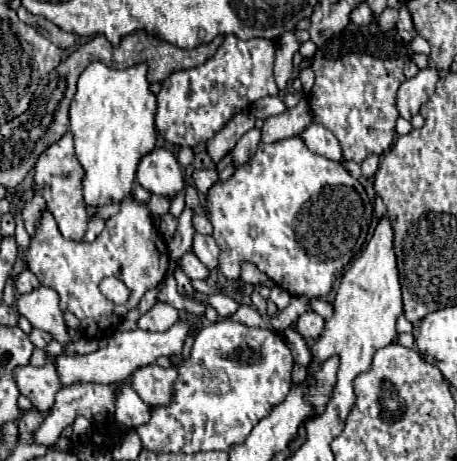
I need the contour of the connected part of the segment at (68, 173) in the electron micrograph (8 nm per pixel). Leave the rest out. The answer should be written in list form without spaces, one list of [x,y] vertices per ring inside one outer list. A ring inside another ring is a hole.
[[[65,134],[59,142],[51,144],[37,158],[35,174],[41,174],[41,194],[47,202],[49,212],[55,216],[55,222],[57,222],[61,234],[69,240],[83,240],[89,218],[87,218],[87,206],[83,206],[83,196],[79,194],[79,182],[83,178],[83,170],[79,170],[71,134]]]

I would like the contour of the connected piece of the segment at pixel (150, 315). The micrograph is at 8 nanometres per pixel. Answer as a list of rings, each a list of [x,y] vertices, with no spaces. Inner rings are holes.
[[[157,302],[147,314],[143,314],[137,322],[141,330],[151,330],[151,332],[163,332],[169,330],[175,322],[179,320],[179,314],[173,306],[165,302]]]

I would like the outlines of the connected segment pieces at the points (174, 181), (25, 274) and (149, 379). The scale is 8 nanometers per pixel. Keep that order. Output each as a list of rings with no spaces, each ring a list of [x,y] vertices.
[[[163,148],[145,154],[137,166],[137,182],[155,196],[175,198],[185,190],[183,168],[177,158]]]
[[[23,270],[17,280],[15,280],[15,288],[19,294],[25,294],[25,292],[31,292],[39,286],[39,280],[35,278],[35,274],[31,270]]]
[[[157,364],[139,368],[131,376],[131,386],[133,390],[143,398],[145,404],[149,406],[169,406],[173,400],[175,392],[175,382],[177,382],[177,368],[161,368]]]

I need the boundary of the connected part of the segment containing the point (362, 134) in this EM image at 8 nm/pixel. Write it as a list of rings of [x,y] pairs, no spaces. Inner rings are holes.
[[[347,54],[339,60],[325,60],[315,58],[311,68],[315,72],[315,84],[307,94],[309,108],[313,112],[313,122],[329,128],[343,146],[343,160],[353,160],[361,164],[367,156],[377,154],[381,156],[387,152],[395,138],[395,122],[399,118],[395,110],[395,92],[405,82],[403,76],[405,58],[373,58],[371,54]]]

